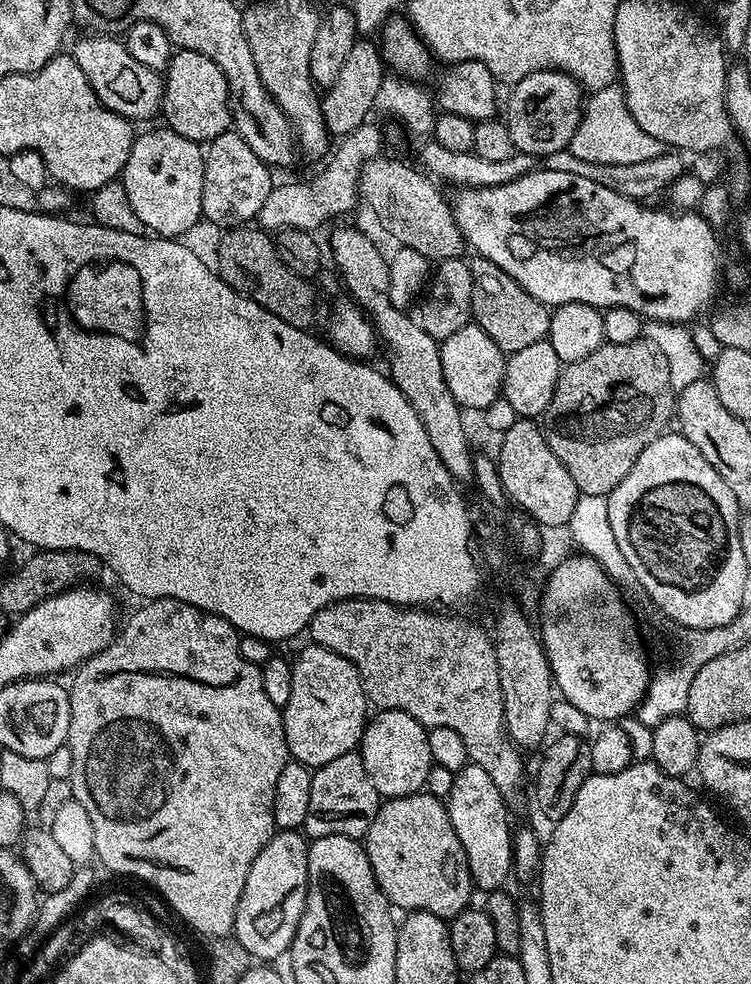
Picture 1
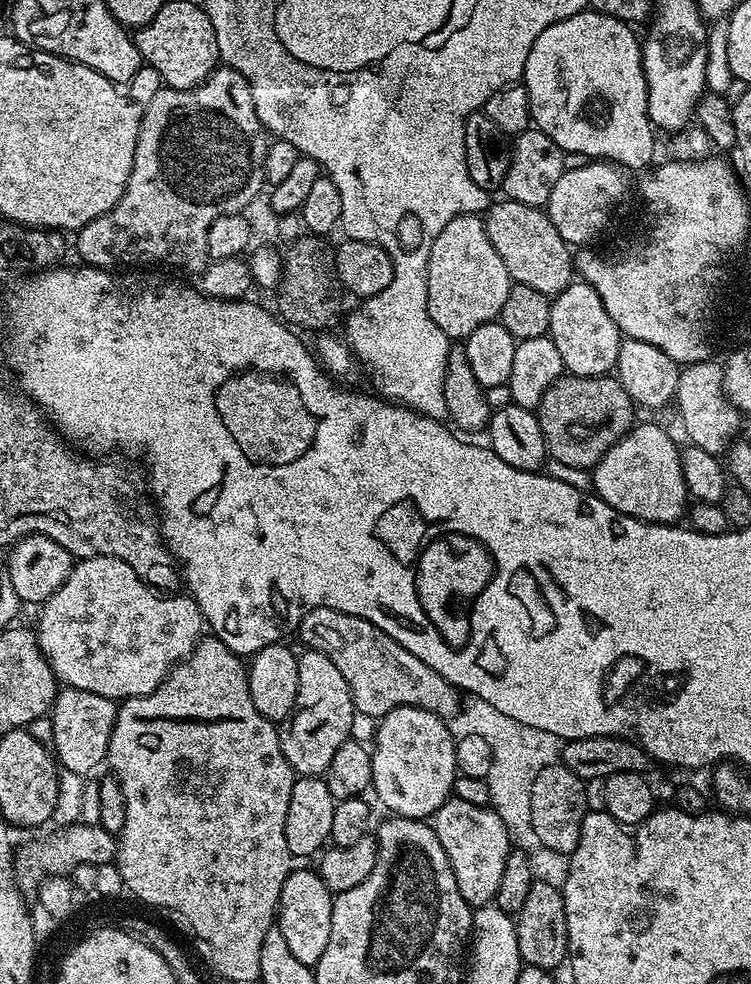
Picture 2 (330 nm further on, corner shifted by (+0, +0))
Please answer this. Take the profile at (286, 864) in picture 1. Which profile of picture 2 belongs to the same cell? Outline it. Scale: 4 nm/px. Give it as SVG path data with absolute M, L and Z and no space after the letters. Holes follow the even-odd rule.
M297 867L286 878L280 895L278 927L298 962L314 966L330 942L330 918L334 893L322 882L319 871Z

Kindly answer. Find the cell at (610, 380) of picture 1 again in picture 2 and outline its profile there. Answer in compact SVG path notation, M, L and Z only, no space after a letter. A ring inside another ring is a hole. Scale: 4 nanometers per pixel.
M565 374L546 390L538 409L544 441L551 459L566 466L578 466L589 470L613 446L631 432L637 423L637 405L620 384L615 375L574 376Z

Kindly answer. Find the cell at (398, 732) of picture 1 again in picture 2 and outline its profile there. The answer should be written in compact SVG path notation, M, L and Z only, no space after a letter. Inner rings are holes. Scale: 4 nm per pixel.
M402 706L401 708L395 708L385 714L385 716L379 717L376 726L376 737L374 741L374 747L371 749L372 754L372 788L376 796L385 804L389 809L389 813L397 816L405 816L411 820L424 820L425 818L431 818L436 815L437 810L450 799L453 795L452 787L457 778L456 771L456 742L457 740L451 736L451 732L448 729L447 723L441 717L430 714L426 710L421 708L415 708L414 706Z

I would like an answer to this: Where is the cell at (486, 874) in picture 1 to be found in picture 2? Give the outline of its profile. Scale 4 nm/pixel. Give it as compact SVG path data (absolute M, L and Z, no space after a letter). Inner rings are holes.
M450 798L431 817L430 823L438 834L438 842L442 842L442 850L446 850L446 858L450 858L462 898L466 898L473 909L491 905L498 894L498 882L502 882L502 870L506 870L506 858L510 851L502 818L491 806L483 808L474 806L474 802Z

